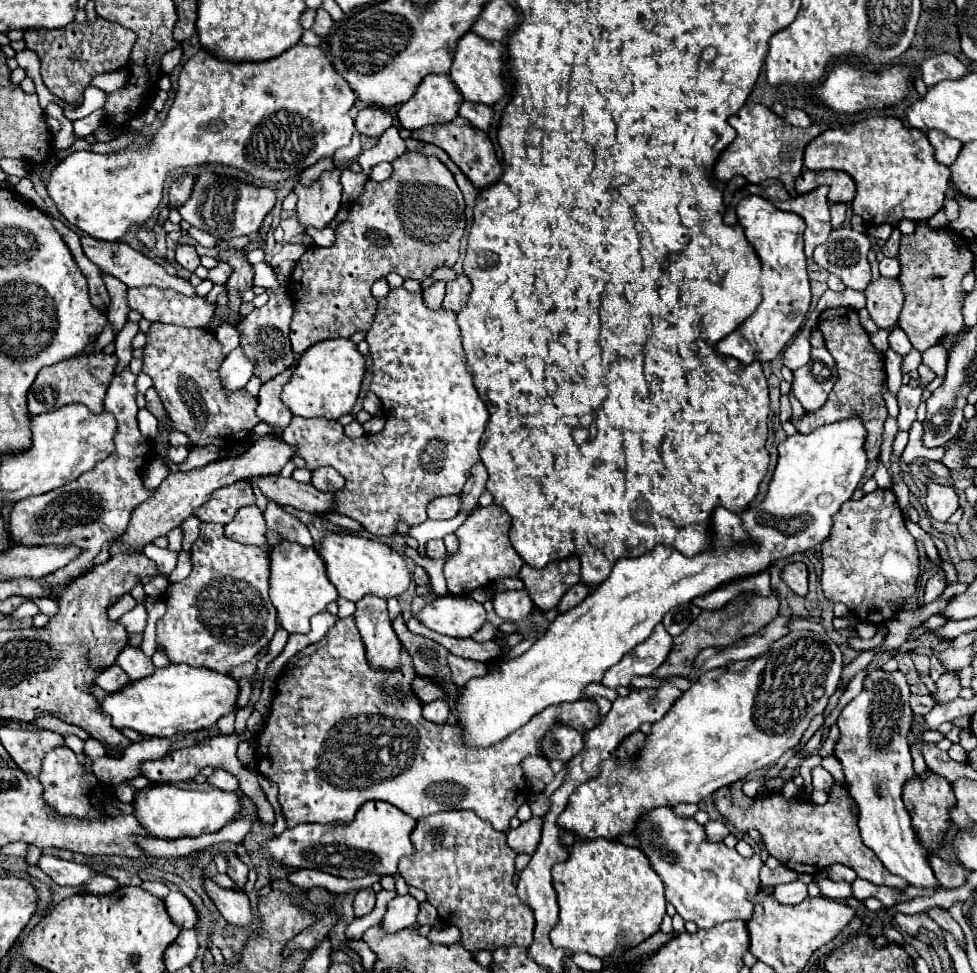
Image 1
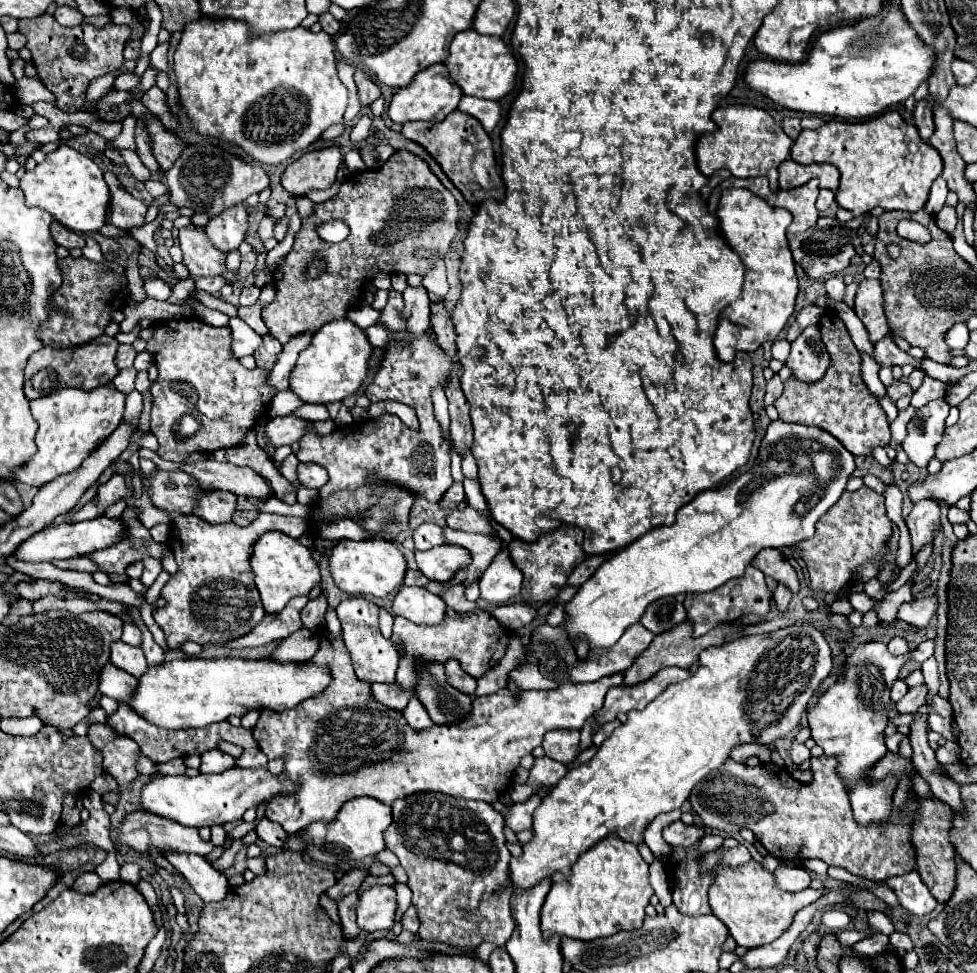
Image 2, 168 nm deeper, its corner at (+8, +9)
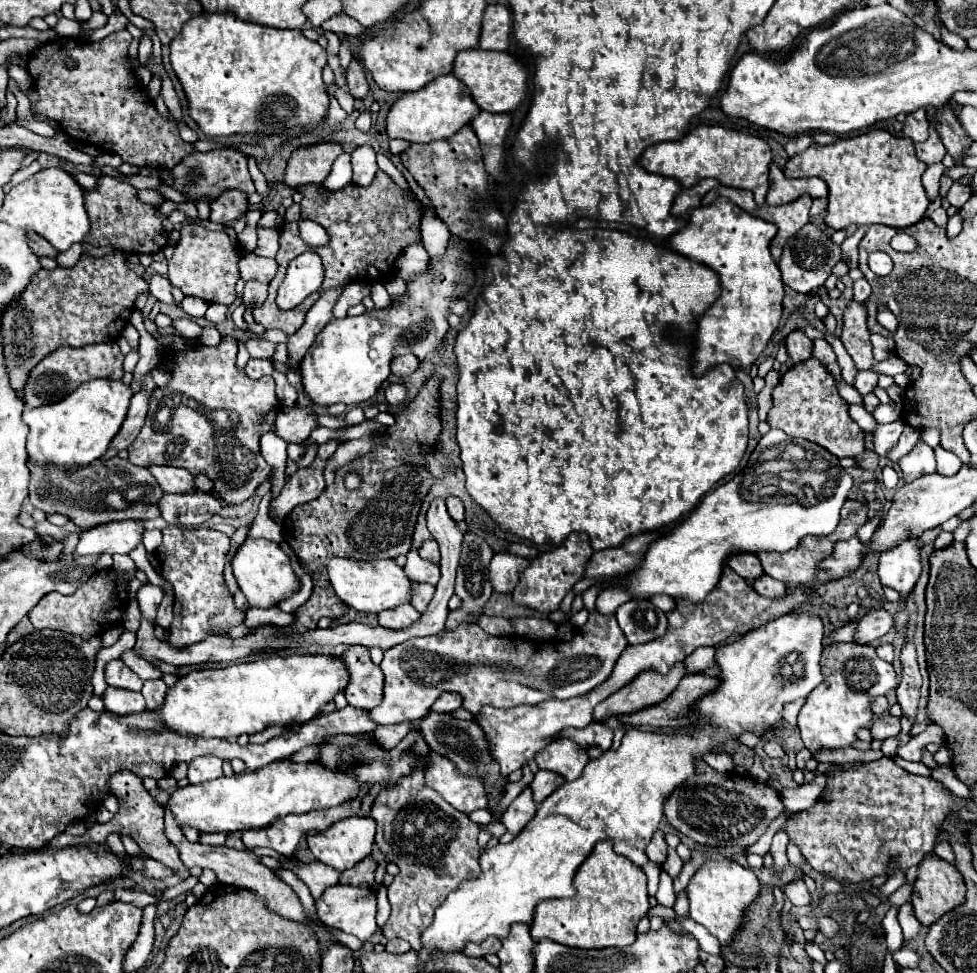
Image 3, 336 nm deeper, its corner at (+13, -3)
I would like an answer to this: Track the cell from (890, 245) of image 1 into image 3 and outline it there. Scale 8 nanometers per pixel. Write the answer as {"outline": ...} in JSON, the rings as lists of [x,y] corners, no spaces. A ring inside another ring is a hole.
{"outline":[[[865,225],[859,227],[859,229],[857,229],[851,237],[847,237],[847,239],[843,241],[843,245],[841,245],[841,253],[843,253],[841,261],[845,261],[849,267],[857,267],[857,245],[859,245],[859,241],[863,239],[865,231],[867,231]]]}

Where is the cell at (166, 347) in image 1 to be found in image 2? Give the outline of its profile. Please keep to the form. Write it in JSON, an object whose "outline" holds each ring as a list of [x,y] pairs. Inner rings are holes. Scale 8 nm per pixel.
{"outline":[[[188,317],[188,319],[174,319],[170,323],[158,323],[154,325],[154,335],[148,339],[146,343],[146,351],[154,357],[154,363],[158,367],[158,379],[152,383],[150,387],[150,393],[152,393],[152,413],[150,413],[150,421],[152,421],[152,433],[158,437],[158,443],[160,443],[160,449],[158,449],[158,455],[162,459],[168,459],[168,461],[182,461],[186,459],[186,455],[194,453],[194,451],[202,451],[202,453],[210,453],[210,451],[216,451],[216,449],[222,449],[222,447],[234,447],[234,445],[240,445],[246,437],[246,433],[254,427],[256,419],[260,415],[264,415],[270,407],[270,401],[274,397],[274,391],[270,391],[270,387],[266,387],[266,371],[262,369],[254,369],[254,371],[248,371],[244,369],[232,355],[230,355],[230,327],[212,327],[212,325],[206,325],[204,321],[200,321],[198,317]],[[184,415],[192,415],[198,423],[200,423],[200,429],[194,433],[194,435],[184,435],[180,431],[180,419]]]}

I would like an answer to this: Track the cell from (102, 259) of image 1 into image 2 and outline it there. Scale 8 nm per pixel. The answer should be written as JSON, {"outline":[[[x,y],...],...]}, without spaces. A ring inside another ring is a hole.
{"outline":[[[54,221],[52,223],[52,237],[54,237],[54,241],[58,243],[58,245],[62,245],[62,247],[66,247],[66,249],[84,249],[84,239],[78,235],[78,233],[74,233],[74,231],[70,231],[70,229],[66,229],[66,227],[62,227],[58,221]]]}

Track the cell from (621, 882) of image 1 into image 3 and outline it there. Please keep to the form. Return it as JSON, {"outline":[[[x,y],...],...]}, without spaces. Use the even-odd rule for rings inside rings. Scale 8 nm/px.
{"outline":[[[613,841],[595,845],[593,853],[577,869],[573,885],[577,889],[573,899],[549,899],[537,905],[531,925],[535,941],[545,937],[577,949],[627,947],[635,941],[637,923],[649,911],[647,877],[641,867],[613,851]]]}

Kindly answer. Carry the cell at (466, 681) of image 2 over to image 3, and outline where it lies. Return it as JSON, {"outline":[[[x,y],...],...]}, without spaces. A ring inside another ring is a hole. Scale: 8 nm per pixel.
{"outline":[[[447,693],[447,695],[441,695],[441,699],[437,699],[431,707],[431,711],[437,711],[437,713],[453,713],[455,709],[459,709],[463,703],[461,695],[457,693]]]}

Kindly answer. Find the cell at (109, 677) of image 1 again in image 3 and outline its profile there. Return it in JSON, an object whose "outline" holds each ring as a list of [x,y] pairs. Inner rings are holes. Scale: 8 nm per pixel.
{"outline":[[[107,687],[103,693],[105,709],[117,715],[131,715],[145,711],[145,699],[141,693],[135,691],[117,691],[115,687]]]}

